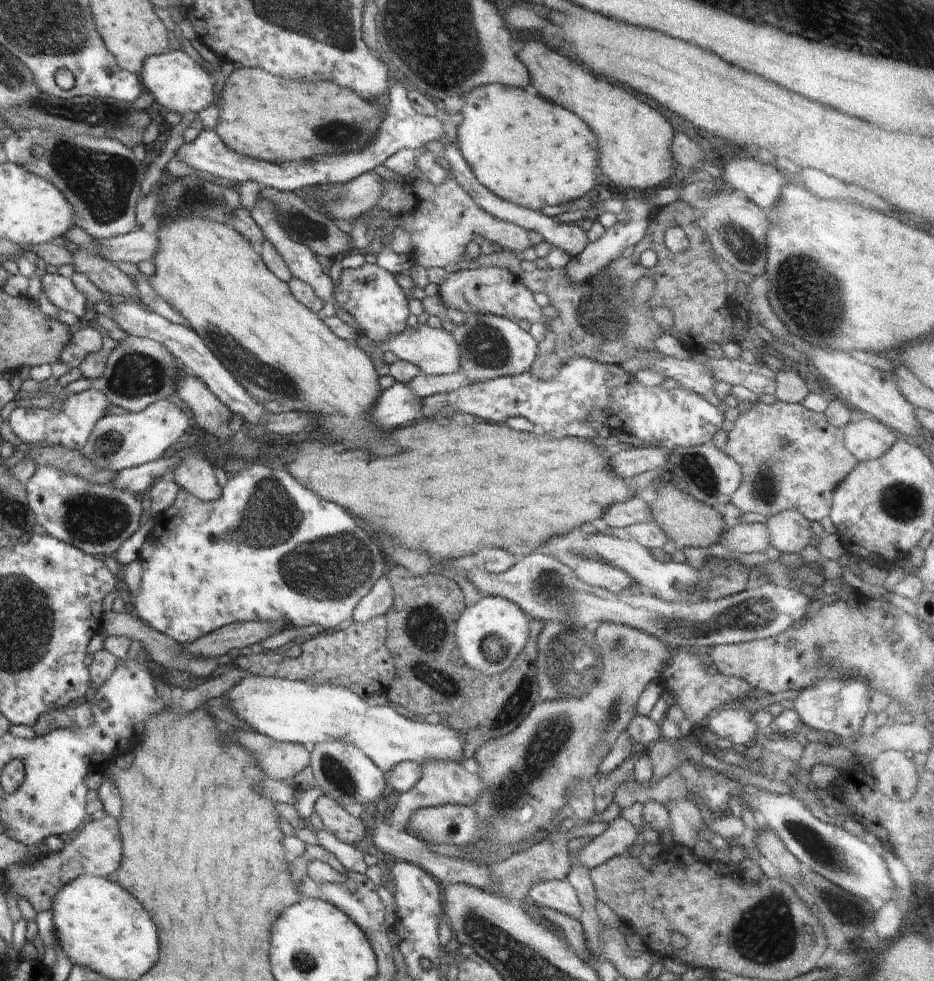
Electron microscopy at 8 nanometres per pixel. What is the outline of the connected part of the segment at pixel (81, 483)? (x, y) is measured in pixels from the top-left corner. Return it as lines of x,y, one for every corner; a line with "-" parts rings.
37,466
36,472
24,482
28,504
35,514
36,523
40,524
45,532
58,540
67,542
79,548
90,556
110,556
118,552
120,544
132,536
132,532
138,528
140,518
140,500
134,498
132,492
126,492
121,488
108,484
92,484
92,481
84,480
80,476
72,476
66,472
60,472
52,466

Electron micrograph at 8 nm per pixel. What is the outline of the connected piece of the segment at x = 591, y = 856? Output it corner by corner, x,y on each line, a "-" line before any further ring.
620,816
609,822
608,828
580,848
571,862
580,862
588,870
595,869
606,860
629,851
636,842
638,832
630,821

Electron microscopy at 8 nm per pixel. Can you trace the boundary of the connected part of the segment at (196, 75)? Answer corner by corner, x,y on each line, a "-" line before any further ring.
167,50
164,54
150,55
144,63
139,79
144,90
150,92
158,104
182,115
188,112
198,115
198,112
208,108
215,100
210,76
184,51

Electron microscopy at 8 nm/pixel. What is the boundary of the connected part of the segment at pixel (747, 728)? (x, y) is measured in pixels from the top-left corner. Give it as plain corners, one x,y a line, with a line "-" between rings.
746,706
738,708
728,708
713,712
704,722
709,730
719,738
724,738
734,744
746,744
754,740
761,731
759,724
753,719
753,712
750,712

